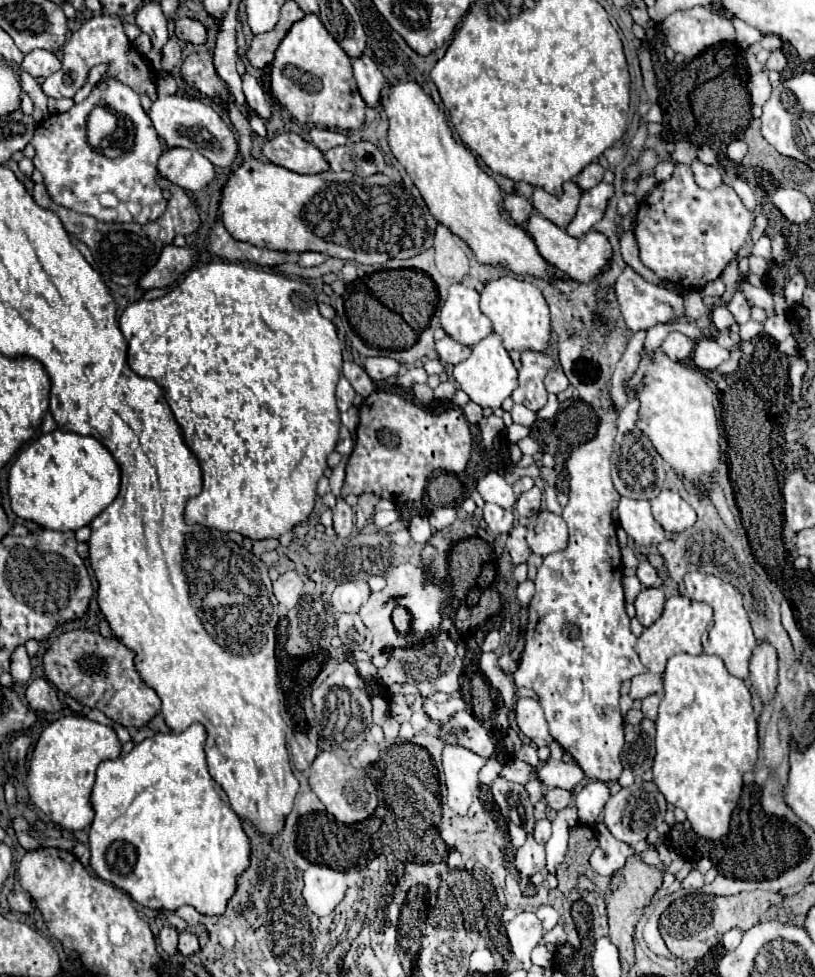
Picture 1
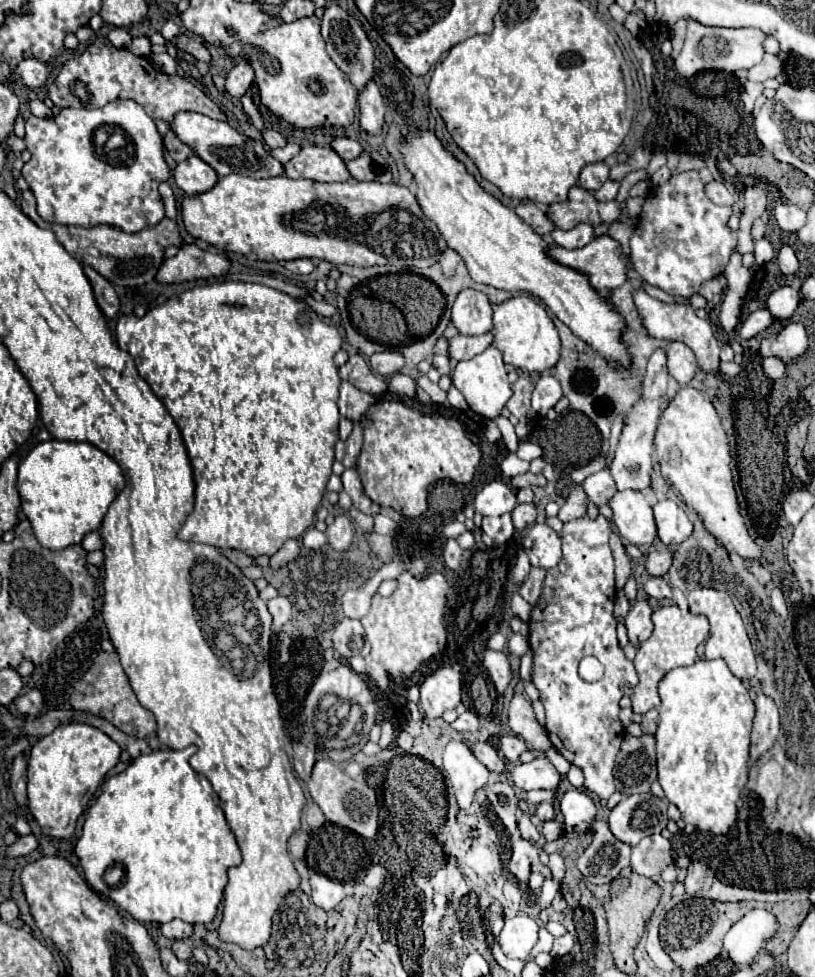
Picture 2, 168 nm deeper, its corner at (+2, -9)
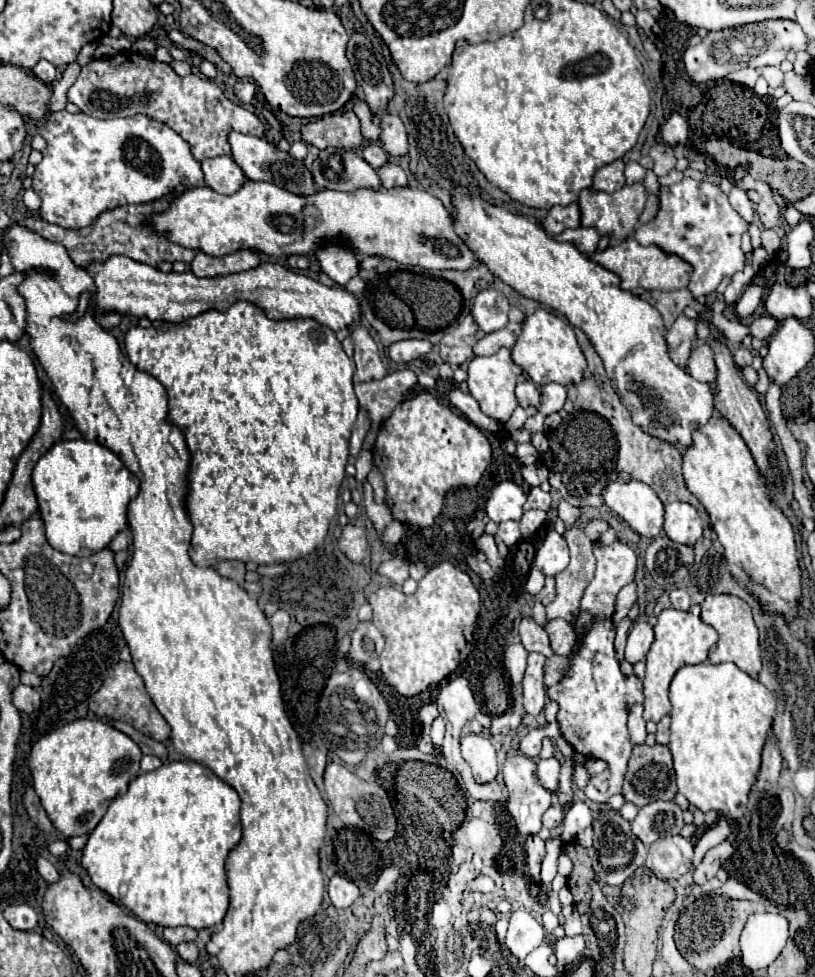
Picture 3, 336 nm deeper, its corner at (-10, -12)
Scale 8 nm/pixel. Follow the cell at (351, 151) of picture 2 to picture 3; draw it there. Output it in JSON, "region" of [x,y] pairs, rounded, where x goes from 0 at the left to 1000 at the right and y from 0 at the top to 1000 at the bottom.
{"region":[[[450,146],[445,153],[443,153],[443,159],[445,163],[458,171],[458,173],[467,173],[472,167],[477,167],[477,159],[467,153],[467,148],[463,146]]]}

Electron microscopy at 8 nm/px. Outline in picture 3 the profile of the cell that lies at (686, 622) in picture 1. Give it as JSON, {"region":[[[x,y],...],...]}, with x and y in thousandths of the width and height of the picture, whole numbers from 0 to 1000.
{"region":[[[823,621],[813,623],[809,627],[801,644],[804,644],[804,656],[794,668],[794,687],[791,687],[791,695],[789,695],[789,703],[791,703],[789,736],[806,740],[823,728],[818,707],[821,707],[821,699],[823,699],[826,691],[831,689],[831,685],[838,681],[865,679],[870,664],[876,662],[881,656],[881,648],[875,646],[875,642],[863,638],[855,629],[850,629],[848,625],[831,625]]]}

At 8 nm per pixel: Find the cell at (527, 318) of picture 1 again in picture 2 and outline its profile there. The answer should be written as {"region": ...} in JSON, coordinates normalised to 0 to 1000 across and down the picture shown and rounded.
{"region":[[[634,301],[605,313],[605,354],[615,358],[617,371],[629,373],[642,381],[666,381],[679,377],[688,358],[683,336],[671,323],[669,313],[647,301]]]}

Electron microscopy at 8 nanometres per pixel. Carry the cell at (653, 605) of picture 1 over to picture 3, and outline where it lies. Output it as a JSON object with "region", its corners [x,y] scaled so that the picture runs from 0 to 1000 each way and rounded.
{"region":[[[779,636],[772,650],[769,650],[769,662],[767,662],[767,675],[779,681],[782,677],[791,677],[791,670],[801,658],[801,642],[791,636]]]}

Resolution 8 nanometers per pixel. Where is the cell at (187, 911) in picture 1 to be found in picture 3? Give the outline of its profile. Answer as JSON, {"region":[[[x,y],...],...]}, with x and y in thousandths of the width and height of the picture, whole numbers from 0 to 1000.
{"region":[[[212,949],[212,951],[200,951],[200,961],[205,965],[210,965],[212,969],[217,969],[225,963],[239,963],[242,961],[242,953],[234,949]]]}

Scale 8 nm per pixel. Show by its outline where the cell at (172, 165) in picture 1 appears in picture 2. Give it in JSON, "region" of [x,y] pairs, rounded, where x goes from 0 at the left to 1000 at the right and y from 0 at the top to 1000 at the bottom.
{"region":[[[232,160],[229,164],[225,164],[215,170],[212,182],[215,182],[217,192],[222,192],[229,201],[239,201],[239,199],[249,199],[249,197],[259,194],[269,180],[247,162]]]}

